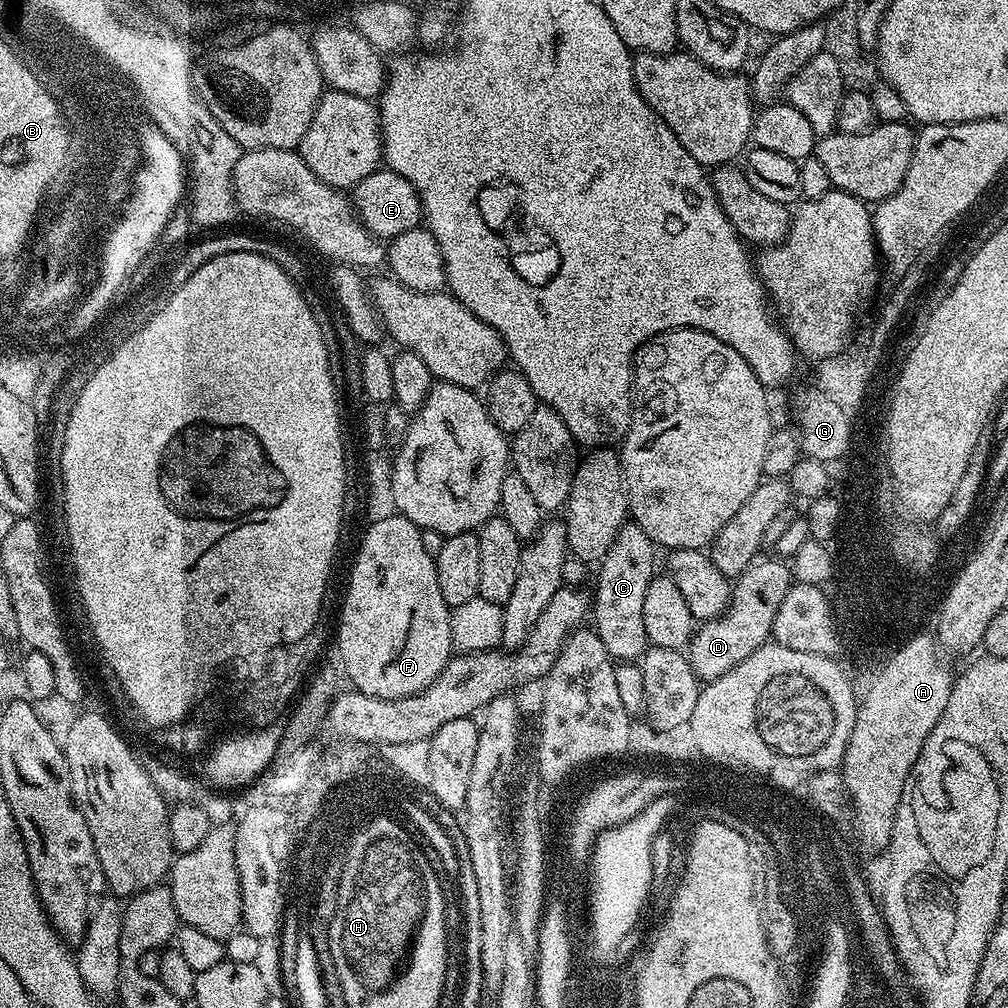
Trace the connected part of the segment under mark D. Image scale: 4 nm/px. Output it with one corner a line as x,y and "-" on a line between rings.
764,559
753,560
743,574
735,577
732,601
728,603
727,610
713,620
703,621
693,632
686,655
701,681
716,680
722,674
734,670
738,662
750,658
754,650
769,643
778,606
782,606
782,598
786,598
792,588
794,577
791,567
783,559

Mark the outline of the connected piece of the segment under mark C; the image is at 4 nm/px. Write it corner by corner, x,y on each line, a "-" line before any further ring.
625,522
618,530
614,542
610,542
610,550
606,550
604,557
598,561
600,573
597,576
595,573
594,576
596,596
594,592
590,600
590,616
593,621
596,619
594,630
598,634
598,638
602,638
602,646
606,646
606,650
612,655
613,661
639,661
650,647
646,625
642,619
642,609
646,590
658,572
658,569
656,569
656,552
658,553
657,545
653,544
650,534
646,534
646,530
642,530
642,526
638,526
634,522

